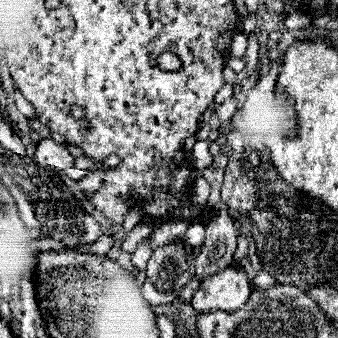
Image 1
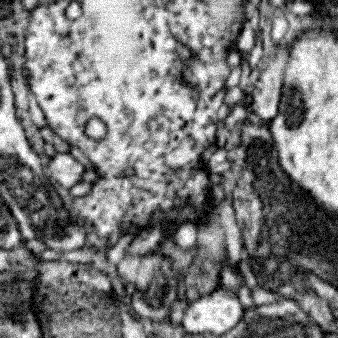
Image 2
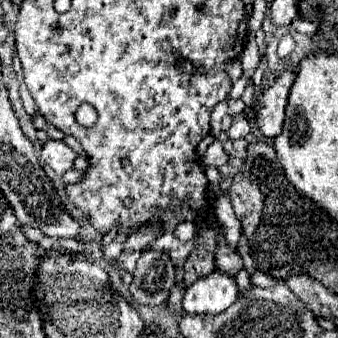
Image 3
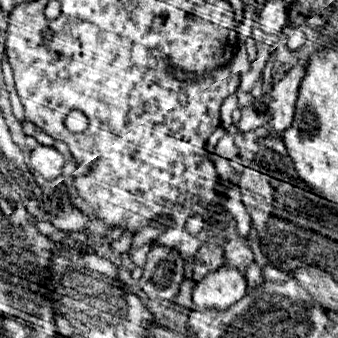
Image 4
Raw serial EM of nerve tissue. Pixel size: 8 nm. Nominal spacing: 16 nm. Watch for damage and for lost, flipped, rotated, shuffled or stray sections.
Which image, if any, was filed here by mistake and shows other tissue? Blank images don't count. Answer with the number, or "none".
none

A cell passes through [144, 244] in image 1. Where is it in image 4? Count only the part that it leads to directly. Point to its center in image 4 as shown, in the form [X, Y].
[138, 254]

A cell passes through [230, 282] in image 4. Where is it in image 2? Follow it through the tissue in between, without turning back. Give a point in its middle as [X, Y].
[219, 313]

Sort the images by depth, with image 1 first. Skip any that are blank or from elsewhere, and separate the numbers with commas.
1, 2, 3, 4

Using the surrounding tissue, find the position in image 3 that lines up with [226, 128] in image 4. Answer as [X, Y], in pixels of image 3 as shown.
[216, 135]

